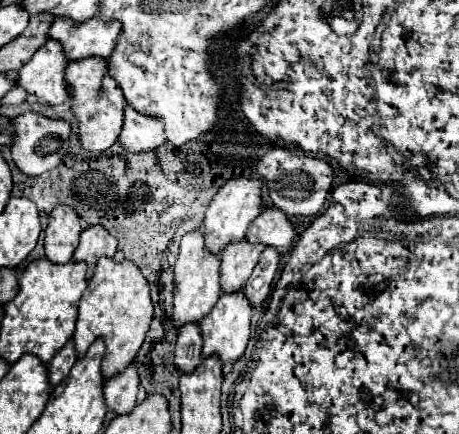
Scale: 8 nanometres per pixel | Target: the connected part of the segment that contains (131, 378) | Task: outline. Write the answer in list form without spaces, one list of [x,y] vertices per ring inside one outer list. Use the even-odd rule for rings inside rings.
[[[130,364],[122,374],[106,380],[104,384],[104,400],[108,410],[112,410],[116,416],[130,414],[136,406],[136,394],[138,394],[138,370],[136,364]]]

